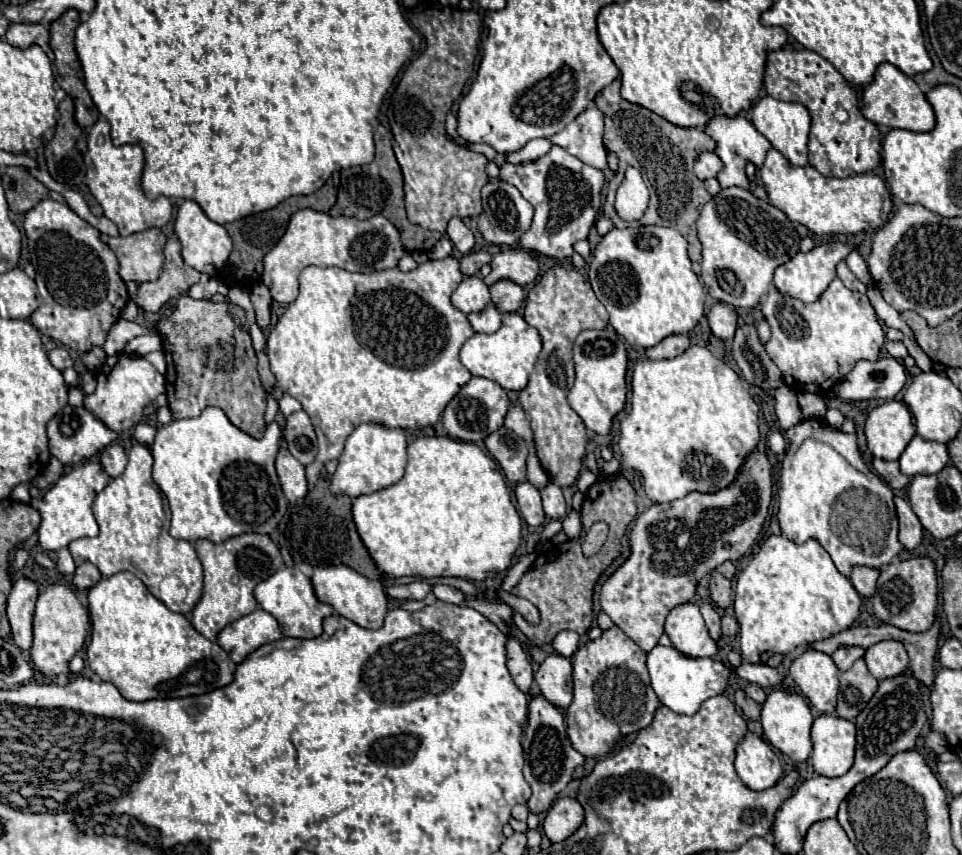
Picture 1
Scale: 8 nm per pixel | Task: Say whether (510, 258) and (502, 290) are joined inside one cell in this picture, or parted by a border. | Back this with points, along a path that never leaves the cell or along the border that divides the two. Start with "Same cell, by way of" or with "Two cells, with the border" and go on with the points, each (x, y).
Two cells, with the border (488, 286), (493, 285), (499, 279), (511, 279), (511, 281), (515, 281), (515, 283), (526, 289)

